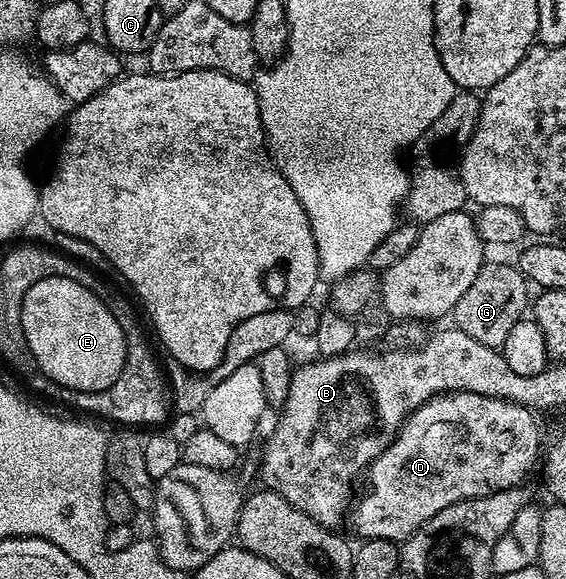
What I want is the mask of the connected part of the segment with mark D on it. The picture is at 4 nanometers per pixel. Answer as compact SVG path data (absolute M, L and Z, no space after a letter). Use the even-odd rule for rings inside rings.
M475 392L434 396L421 404L368 469L370 489L352 508L359 537L401 542L456 502L519 487L540 460L534 416L524 406Z

